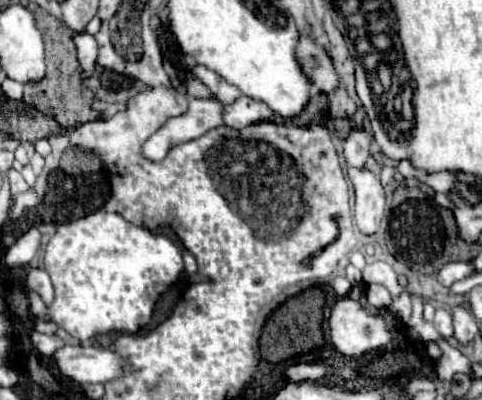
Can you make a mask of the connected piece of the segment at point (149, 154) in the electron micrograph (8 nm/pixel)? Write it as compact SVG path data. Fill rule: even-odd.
M193 98L189 102L189 110L177 118L169 118L161 130L151 134L143 146L141 152L145 158L159 162L169 154L173 146L179 146L181 142L189 142L193 138L199 138L201 134L209 132L211 128L217 128L223 124L221 118L223 104L217 98L211 100L199 100Z

